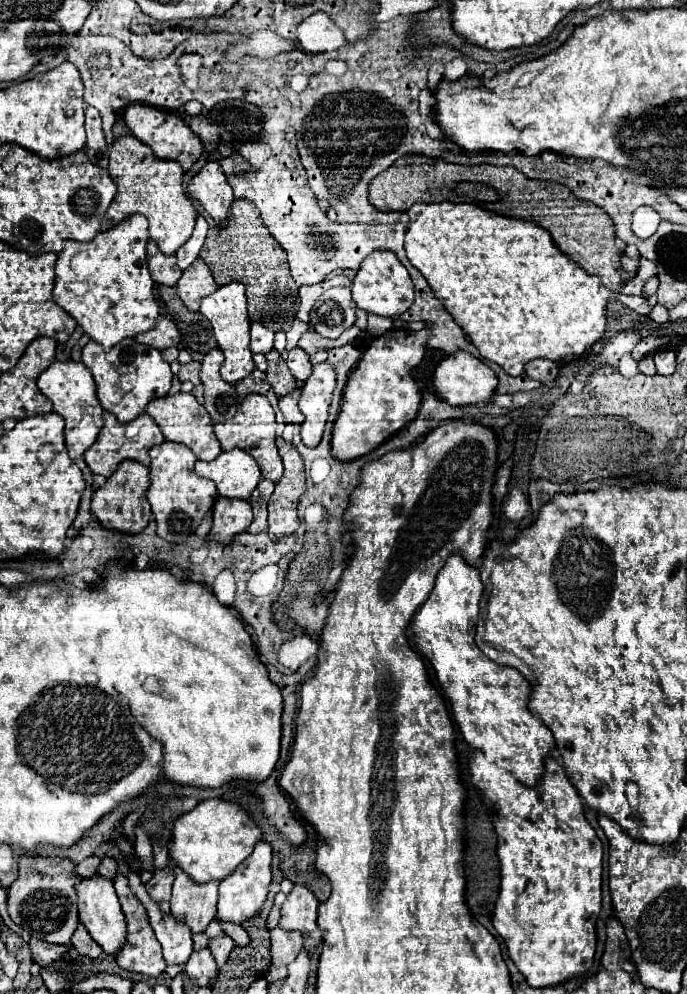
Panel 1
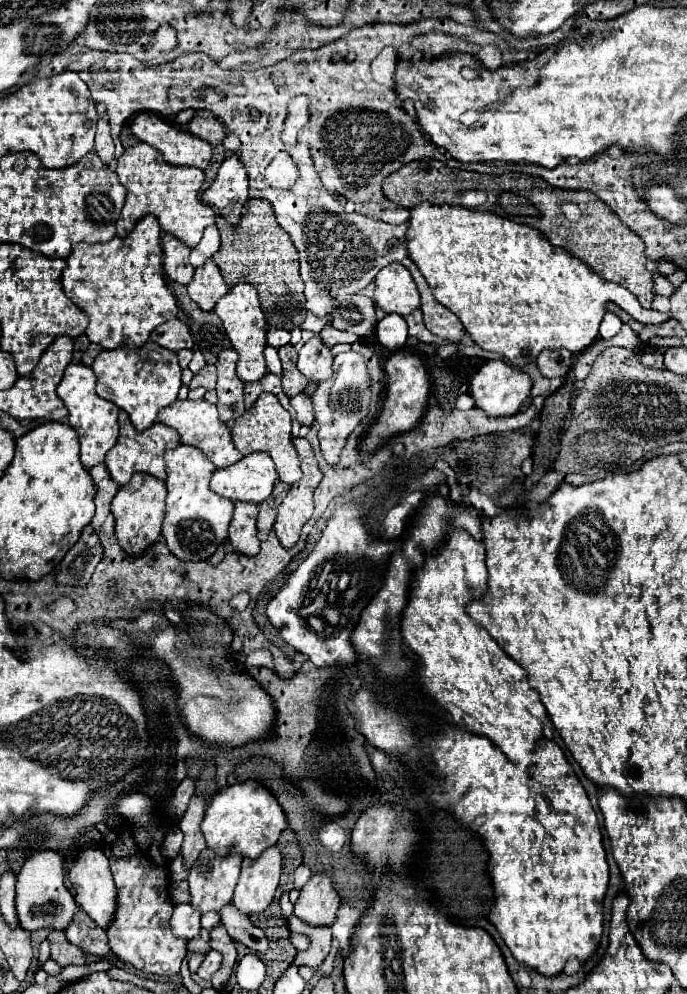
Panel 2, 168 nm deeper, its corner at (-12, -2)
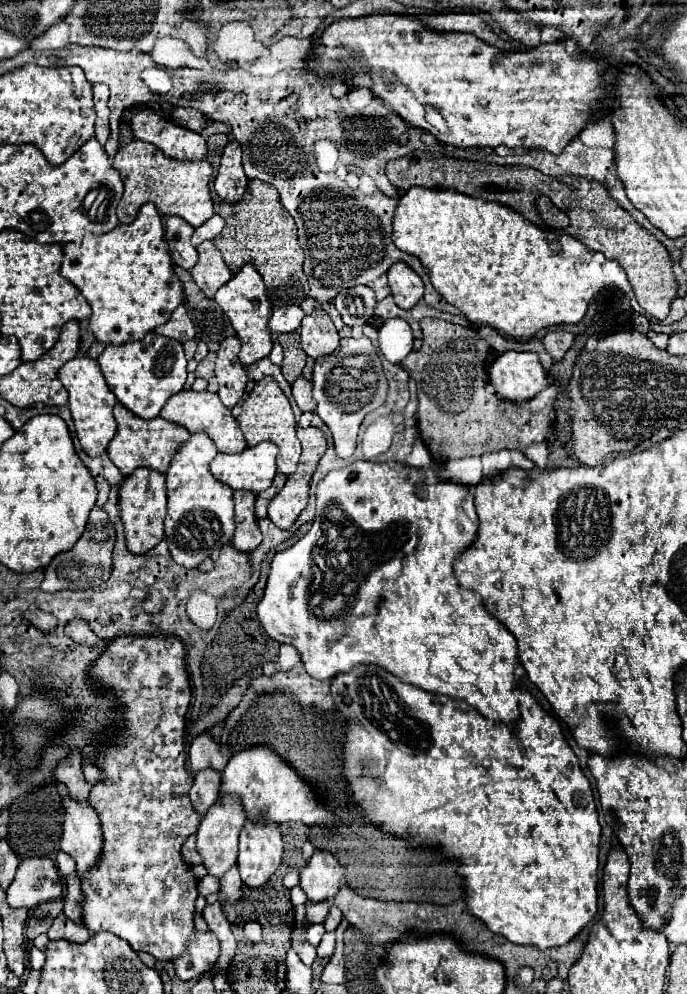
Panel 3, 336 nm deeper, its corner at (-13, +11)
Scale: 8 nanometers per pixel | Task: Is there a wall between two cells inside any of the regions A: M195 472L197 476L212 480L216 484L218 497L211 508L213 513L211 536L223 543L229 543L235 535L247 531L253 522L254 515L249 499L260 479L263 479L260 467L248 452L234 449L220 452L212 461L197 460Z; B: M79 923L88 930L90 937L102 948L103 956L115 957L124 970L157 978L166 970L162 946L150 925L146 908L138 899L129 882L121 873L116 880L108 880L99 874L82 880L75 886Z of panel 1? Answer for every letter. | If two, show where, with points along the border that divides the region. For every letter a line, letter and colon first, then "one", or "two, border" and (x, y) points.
A: two, border (218, 496), (238, 497), (248, 500)
B: two, border (113, 881), (113, 888), (126, 925), (125, 943), (115, 957)

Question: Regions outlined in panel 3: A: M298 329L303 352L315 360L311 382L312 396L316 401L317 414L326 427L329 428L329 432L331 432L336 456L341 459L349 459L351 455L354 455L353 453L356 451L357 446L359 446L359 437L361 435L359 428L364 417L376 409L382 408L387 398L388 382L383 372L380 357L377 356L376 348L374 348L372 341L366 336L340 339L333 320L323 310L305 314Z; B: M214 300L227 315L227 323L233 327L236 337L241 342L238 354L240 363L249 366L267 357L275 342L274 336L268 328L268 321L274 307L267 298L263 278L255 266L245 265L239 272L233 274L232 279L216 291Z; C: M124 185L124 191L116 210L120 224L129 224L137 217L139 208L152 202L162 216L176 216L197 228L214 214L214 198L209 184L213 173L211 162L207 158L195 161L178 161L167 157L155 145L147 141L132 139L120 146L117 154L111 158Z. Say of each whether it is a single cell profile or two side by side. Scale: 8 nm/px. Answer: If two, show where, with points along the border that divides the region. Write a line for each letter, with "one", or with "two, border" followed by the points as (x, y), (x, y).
A: two, border (340, 339), (338, 347), (331, 354), (315, 360)
B: one
C: one

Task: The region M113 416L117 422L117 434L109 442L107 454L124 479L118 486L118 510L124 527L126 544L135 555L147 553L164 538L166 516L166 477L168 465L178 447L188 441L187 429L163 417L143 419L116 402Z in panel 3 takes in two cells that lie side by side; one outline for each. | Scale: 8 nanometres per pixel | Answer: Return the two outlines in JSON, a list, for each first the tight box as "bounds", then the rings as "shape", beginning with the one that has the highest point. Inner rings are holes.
[{"bounds":[106,402,190,478],"shape":[[[116,402],[114,405],[113,416],[118,426],[117,434],[109,442],[106,453],[124,478],[139,467],[155,469],[165,474],[175,451],[190,437],[189,431],[181,425],[167,421],[160,416],[154,419],[143,419],[127,410],[121,402]]]},{"bounds":[118,467,167,555],"shape":[[[147,467],[135,469],[118,486],[118,510],[124,527],[126,544],[135,555],[147,553],[164,538],[164,519],[167,508],[165,474]]]}]

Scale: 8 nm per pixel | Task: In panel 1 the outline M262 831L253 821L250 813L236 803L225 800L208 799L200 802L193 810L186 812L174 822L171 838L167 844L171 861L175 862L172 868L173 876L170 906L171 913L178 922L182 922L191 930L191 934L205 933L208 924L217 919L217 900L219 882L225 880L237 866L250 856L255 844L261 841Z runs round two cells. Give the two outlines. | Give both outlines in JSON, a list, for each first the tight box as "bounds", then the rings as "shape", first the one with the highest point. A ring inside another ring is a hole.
[{"bounds":[167,799,262,884],"shape":[[[208,799],[174,822],[167,849],[175,867],[185,872],[193,884],[219,883],[250,856],[262,837],[261,829],[241,806],[221,799]]]},{"bounds":[170,868,219,934],"shape":[[[172,868],[173,876],[170,906],[178,922],[191,930],[191,934],[205,933],[208,924],[217,919],[219,883],[193,884],[192,879],[179,868]]]}]

